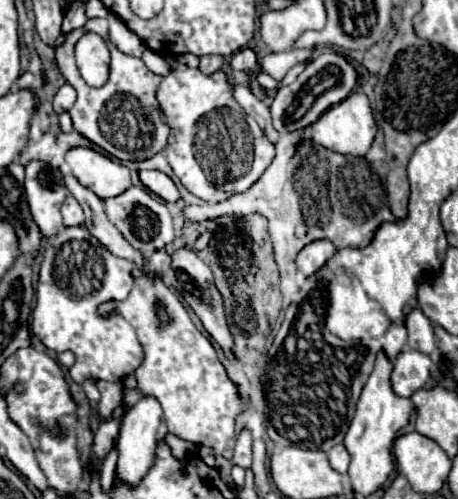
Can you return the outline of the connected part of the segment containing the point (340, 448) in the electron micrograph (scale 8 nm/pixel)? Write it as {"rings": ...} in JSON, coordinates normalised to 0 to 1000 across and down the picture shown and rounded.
{"rings":[[[749,890],[727,894],[727,898],[714,906],[714,914],[718,914],[718,930],[723,930],[736,946],[745,946],[745,950],[758,946],[766,918],[762,918],[762,906],[758,906],[758,898],[753,898]]]}

